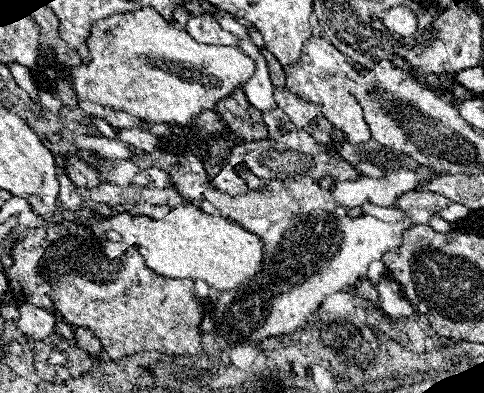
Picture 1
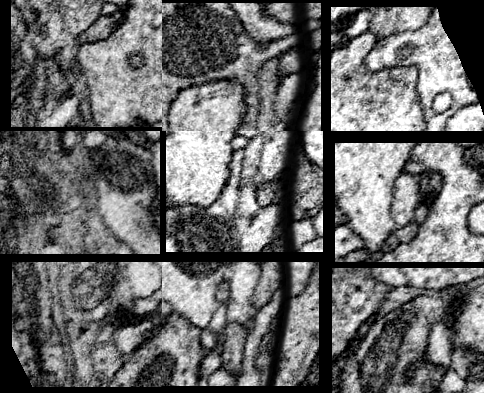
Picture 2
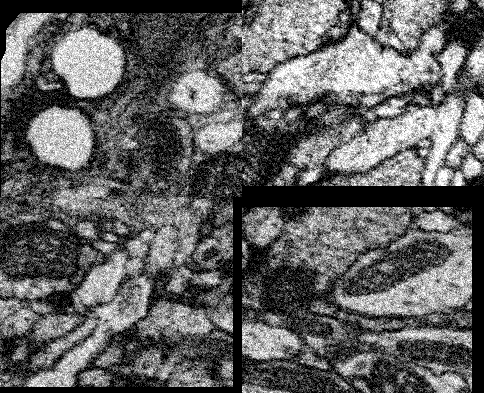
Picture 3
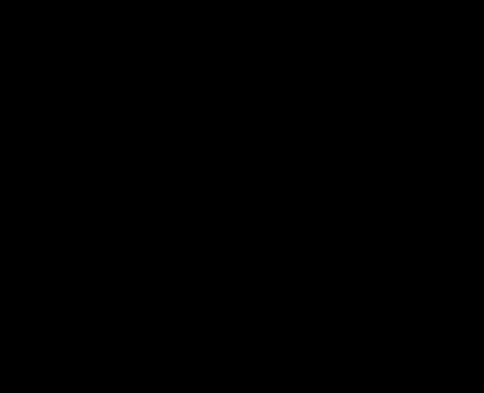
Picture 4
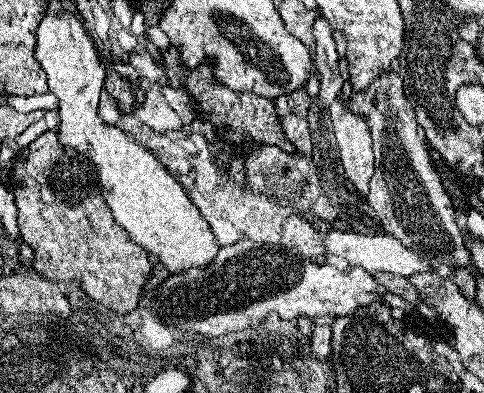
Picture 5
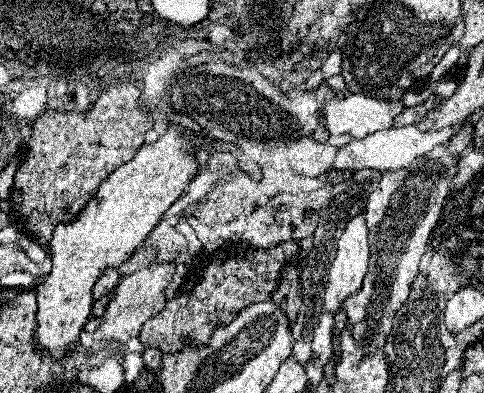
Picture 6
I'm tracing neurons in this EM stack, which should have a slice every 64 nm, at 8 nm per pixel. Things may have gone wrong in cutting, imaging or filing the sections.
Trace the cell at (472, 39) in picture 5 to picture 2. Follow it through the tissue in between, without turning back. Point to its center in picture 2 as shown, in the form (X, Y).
(459, 363)

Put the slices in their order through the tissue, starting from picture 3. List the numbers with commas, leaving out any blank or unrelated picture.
3, 6, 5, 1, 2

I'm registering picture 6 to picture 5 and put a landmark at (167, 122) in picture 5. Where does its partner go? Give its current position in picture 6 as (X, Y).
(162, 266)

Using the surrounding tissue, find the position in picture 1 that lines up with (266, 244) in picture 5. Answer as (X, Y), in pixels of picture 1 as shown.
(297, 220)

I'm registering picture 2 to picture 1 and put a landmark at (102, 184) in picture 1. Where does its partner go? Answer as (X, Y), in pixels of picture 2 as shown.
(288, 74)

